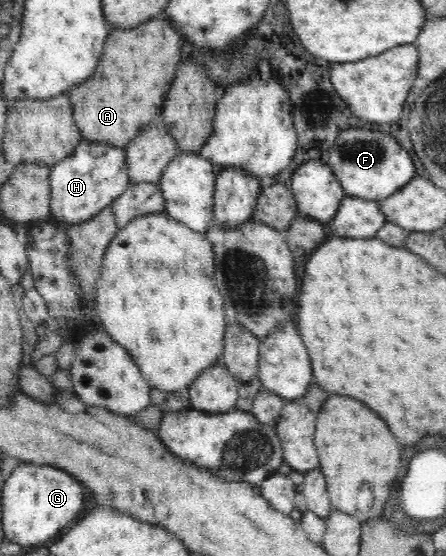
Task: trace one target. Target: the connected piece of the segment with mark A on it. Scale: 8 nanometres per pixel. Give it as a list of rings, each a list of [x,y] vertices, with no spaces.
[[[153,19],[137,29],[111,29],[103,57],[85,83],[69,88],[75,124],[83,140],[124,149],[147,123],[159,121],[161,103],[181,63],[181,35],[165,19]]]

